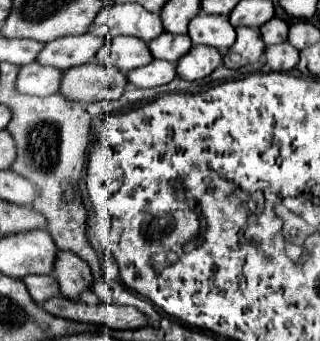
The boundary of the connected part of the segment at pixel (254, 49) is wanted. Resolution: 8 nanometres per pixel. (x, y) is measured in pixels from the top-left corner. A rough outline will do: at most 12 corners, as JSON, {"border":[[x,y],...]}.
{"border":[[237,27],[223,65],[239,69],[261,59],[265,43],[253,27]]}

